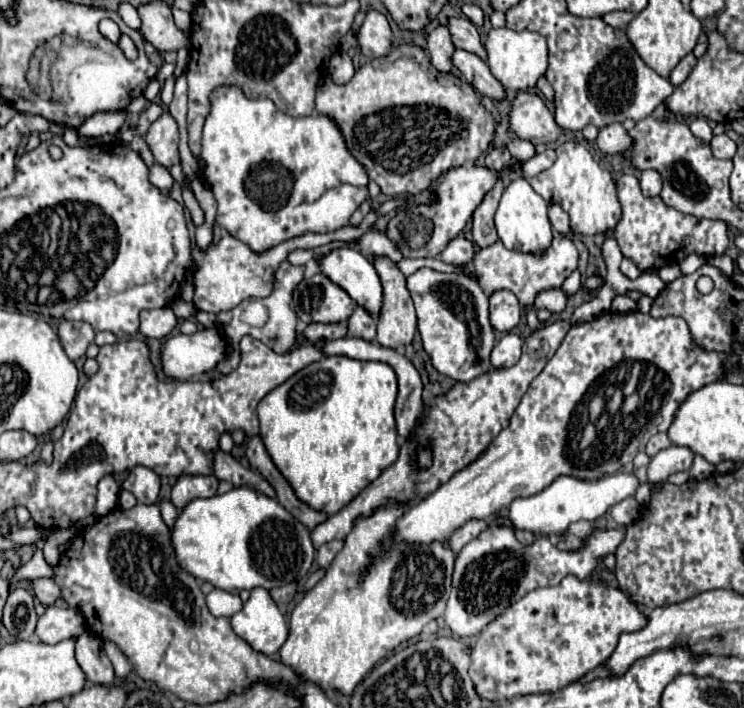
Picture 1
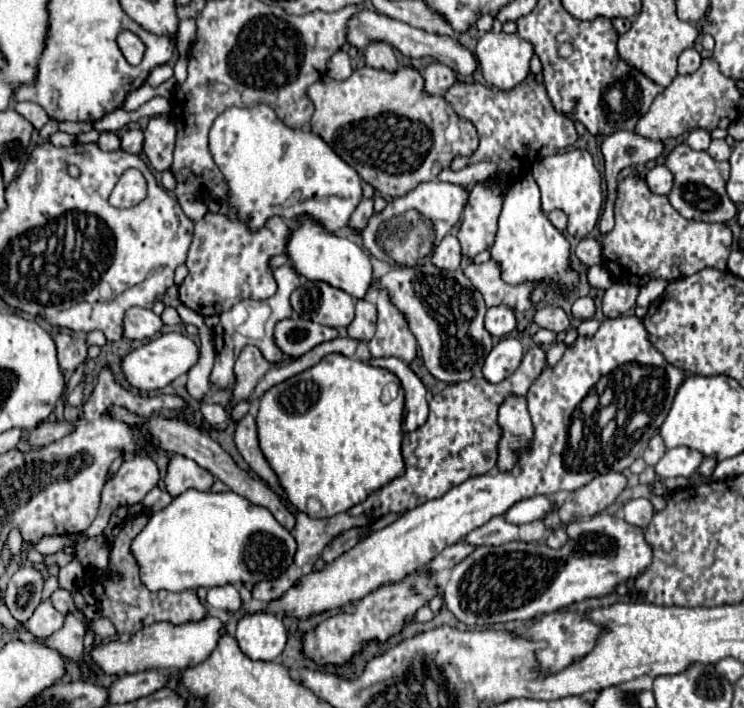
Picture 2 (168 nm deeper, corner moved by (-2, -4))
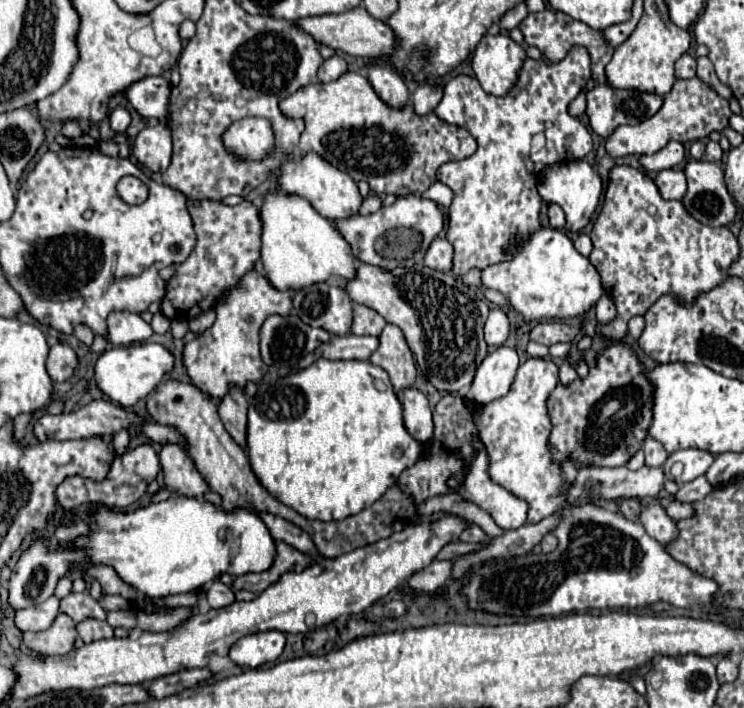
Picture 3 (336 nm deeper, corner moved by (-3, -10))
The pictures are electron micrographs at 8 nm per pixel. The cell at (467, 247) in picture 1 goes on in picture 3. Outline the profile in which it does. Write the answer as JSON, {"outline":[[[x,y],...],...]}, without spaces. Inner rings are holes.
{"outline":[[[435,238],[425,254],[425,266],[441,272],[453,270],[453,246],[445,238]]]}

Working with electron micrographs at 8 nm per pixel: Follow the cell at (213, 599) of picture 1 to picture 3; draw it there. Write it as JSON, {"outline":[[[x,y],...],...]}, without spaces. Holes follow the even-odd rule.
{"outline":[[[215,580],[207,590],[207,602],[211,608],[225,608],[235,602],[235,594],[227,584],[223,584],[221,580]]]}

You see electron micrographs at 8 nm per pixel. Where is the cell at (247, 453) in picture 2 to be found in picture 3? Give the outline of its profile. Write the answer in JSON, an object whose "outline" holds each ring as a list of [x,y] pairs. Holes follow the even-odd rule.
{"outline":[[[231,386],[229,394],[221,400],[219,406],[219,416],[225,430],[243,450],[247,450],[247,408],[249,404],[245,392],[237,386]]]}

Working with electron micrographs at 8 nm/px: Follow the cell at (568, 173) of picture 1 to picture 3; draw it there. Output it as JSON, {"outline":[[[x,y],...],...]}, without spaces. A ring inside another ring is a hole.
{"outline":[[[571,160],[571,162],[561,162],[561,164],[553,164],[547,166],[543,170],[543,178],[537,186],[539,196],[543,200],[543,210],[541,210],[541,220],[547,226],[547,208],[551,204],[557,204],[563,208],[565,216],[567,216],[567,230],[569,232],[581,232],[589,222],[591,216],[595,214],[601,196],[603,196],[603,180],[601,176],[593,170],[593,166],[585,160]]]}

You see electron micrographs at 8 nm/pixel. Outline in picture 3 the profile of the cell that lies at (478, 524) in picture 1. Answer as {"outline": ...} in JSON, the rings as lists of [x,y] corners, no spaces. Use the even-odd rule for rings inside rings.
{"outline":[[[433,560],[427,568],[419,570],[417,574],[413,574],[407,584],[411,590],[415,590],[417,594],[425,594],[425,592],[435,592],[439,590],[449,578],[451,578],[451,572],[453,572],[453,562],[447,560]]]}

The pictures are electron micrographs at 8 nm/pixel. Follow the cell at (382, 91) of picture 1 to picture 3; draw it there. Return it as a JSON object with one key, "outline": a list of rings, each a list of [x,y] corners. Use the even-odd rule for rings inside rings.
{"outline":[[[345,72],[337,82],[329,84],[317,82],[297,90],[297,94],[281,102],[281,112],[285,116],[291,118],[299,116],[305,120],[305,132],[301,134],[299,142],[303,154],[317,152],[329,164],[347,172],[355,182],[365,180],[375,194],[393,194],[393,196],[411,194],[411,192],[423,194],[437,180],[437,170],[441,164],[449,160],[463,160],[475,154],[477,150],[475,138],[465,128],[447,124],[445,120],[437,118],[435,112],[419,116],[411,104],[405,104],[401,108],[387,106],[377,96],[371,82],[359,72]]]}

